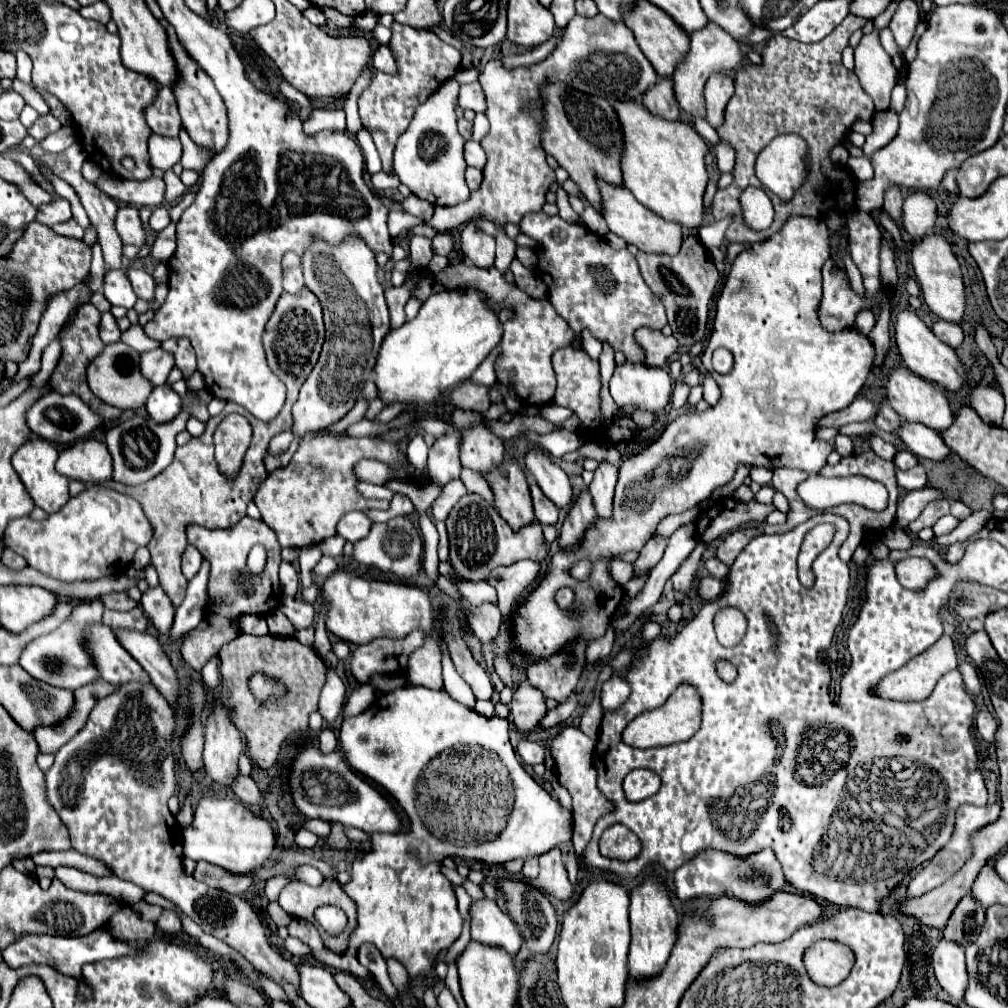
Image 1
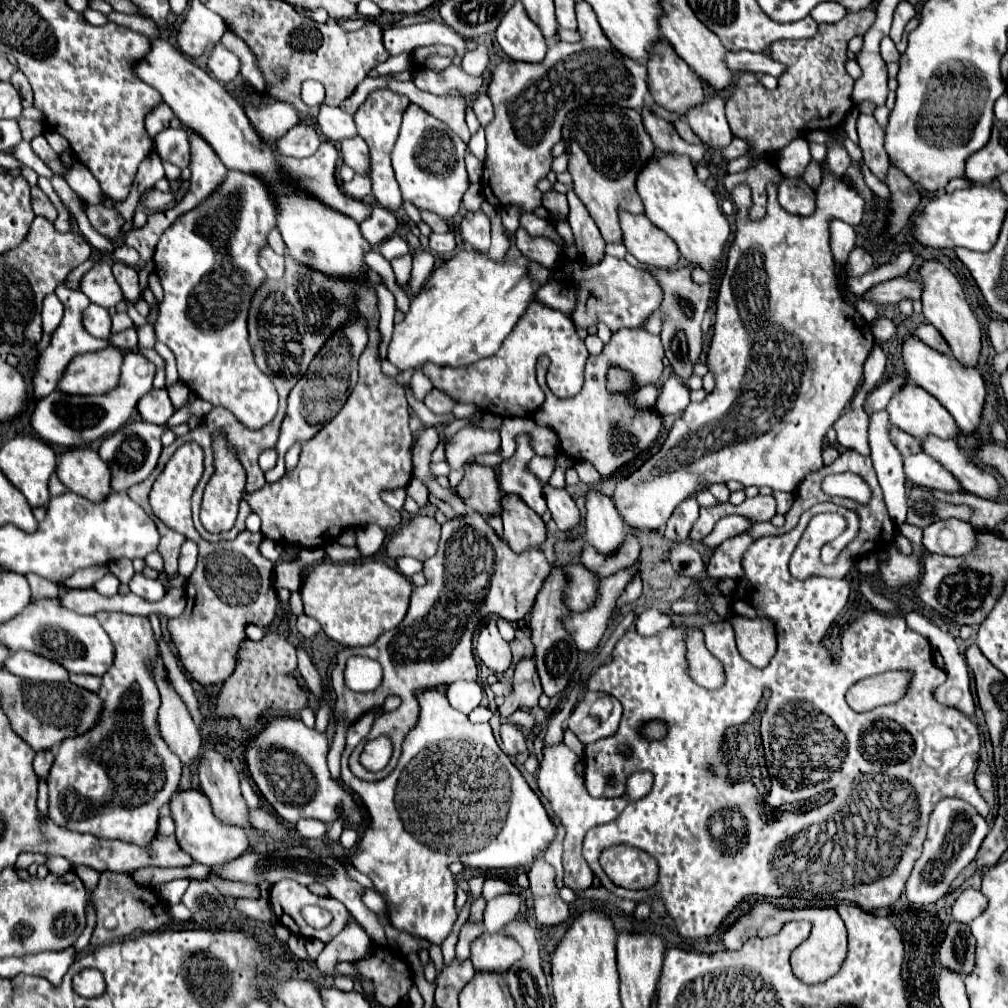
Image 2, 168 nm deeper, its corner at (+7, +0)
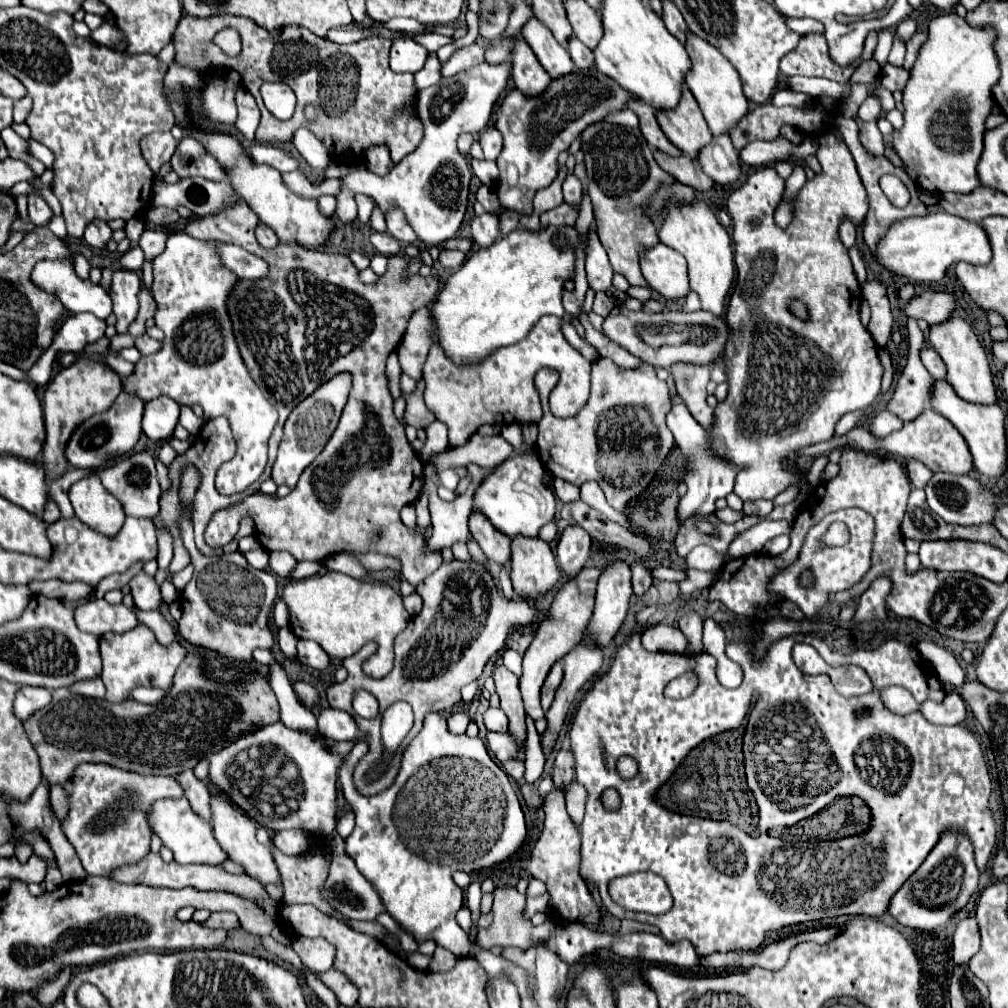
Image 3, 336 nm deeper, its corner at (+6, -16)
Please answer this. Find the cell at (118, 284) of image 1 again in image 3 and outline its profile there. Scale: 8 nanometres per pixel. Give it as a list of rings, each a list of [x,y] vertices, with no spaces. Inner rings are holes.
[[[66,258],[66,260],[40,260],[34,266],[34,270],[30,274],[30,280],[40,290],[56,296],[62,302],[62,306],[66,310],[70,310],[70,312],[76,312],[76,314],[78,312],[92,312],[92,314],[96,314],[102,320],[106,320],[112,314],[112,300],[110,300],[108,292],[104,292],[100,284],[94,284],[90,280],[78,278],[70,258]]]

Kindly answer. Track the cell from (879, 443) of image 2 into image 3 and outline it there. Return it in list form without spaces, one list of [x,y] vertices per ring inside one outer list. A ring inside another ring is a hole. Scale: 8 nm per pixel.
[[[886,410],[886,412],[880,412],[878,416],[874,416],[870,432],[872,432],[876,438],[884,438],[884,436],[888,436],[890,432],[900,430],[902,426],[904,426],[904,420],[900,420],[896,414],[892,414],[892,412]]]

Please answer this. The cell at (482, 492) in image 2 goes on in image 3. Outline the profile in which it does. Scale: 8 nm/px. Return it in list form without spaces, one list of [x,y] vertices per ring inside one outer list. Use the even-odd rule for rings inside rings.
[[[470,516],[470,534],[480,544],[488,560],[500,566],[510,564],[510,538],[502,536],[502,532],[494,532],[482,516]]]

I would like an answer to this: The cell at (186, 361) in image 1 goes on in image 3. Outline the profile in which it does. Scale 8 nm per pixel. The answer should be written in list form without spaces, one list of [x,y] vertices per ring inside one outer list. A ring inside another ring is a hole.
[[[116,334],[116,336],[110,338],[110,350],[118,352],[118,350],[122,350],[126,346],[134,346],[134,338],[132,336],[120,336],[120,334]]]

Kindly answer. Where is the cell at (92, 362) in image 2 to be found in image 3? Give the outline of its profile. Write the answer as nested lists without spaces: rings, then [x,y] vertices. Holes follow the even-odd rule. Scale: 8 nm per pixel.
[[[80,354],[74,364],[60,370],[46,386],[44,392],[44,420],[46,420],[46,444],[42,452],[42,468],[46,472],[48,484],[56,478],[60,478],[66,468],[68,460],[64,458],[64,448],[68,444],[68,438],[72,436],[72,430],[78,428],[84,420],[88,420],[94,414],[106,412],[118,394],[122,392],[122,382],[116,372],[112,372],[108,366],[104,366],[98,358]]]

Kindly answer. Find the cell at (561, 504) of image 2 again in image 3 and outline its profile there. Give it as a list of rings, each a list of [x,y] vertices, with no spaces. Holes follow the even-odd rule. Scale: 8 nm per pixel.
[[[568,526],[558,540],[556,558],[568,578],[576,578],[590,556],[590,536],[584,528]]]

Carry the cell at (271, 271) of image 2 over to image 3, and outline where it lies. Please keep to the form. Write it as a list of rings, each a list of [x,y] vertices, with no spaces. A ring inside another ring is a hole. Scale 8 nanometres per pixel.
[[[218,244],[218,256],[222,260],[222,266],[232,270],[238,278],[258,280],[266,276],[266,262],[250,252],[246,252],[240,246],[234,244]]]

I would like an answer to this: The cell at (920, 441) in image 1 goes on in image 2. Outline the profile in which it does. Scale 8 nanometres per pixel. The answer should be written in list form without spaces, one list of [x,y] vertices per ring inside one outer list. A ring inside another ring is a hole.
[[[929,434],[929,436],[921,438],[919,442],[921,442],[921,450],[927,456],[931,456],[933,460],[937,460],[943,468],[947,468],[959,480],[963,490],[967,490],[979,498],[987,498],[987,500],[999,496],[997,480],[989,472],[985,472],[987,468],[969,460],[959,450],[955,440],[941,440],[941,438]]]

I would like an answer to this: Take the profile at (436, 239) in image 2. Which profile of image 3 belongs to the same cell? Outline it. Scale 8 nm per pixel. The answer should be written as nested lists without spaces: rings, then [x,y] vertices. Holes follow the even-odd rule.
[[[442,250],[440,252],[440,264],[444,268],[456,270],[456,268],[460,268],[464,264],[464,260],[466,260],[466,254],[460,252],[460,250]]]

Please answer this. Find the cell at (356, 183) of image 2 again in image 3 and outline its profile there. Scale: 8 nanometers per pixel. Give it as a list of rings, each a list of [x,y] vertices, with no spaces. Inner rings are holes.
[[[320,196],[320,198],[318,198],[318,206],[320,206],[320,212],[322,212],[324,216],[334,216],[336,198],[334,198],[334,196]]]

